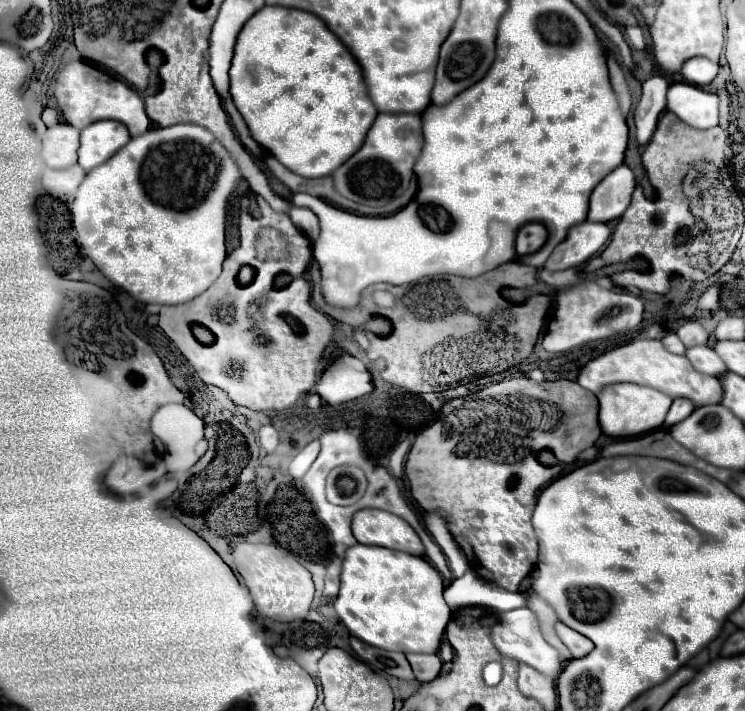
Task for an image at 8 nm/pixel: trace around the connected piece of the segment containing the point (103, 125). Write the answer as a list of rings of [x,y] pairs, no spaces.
[[[100,120],[80,132],[78,164],[88,172],[106,162],[116,150],[130,140],[130,134],[122,122]]]

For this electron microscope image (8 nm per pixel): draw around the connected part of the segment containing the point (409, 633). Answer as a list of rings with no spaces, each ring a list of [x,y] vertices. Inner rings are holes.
[[[356,544],[346,550],[340,580],[340,594],[334,608],[352,636],[376,648],[398,650],[404,654],[438,652],[422,648],[440,648],[452,612],[442,598],[442,576],[430,562],[382,546]]]

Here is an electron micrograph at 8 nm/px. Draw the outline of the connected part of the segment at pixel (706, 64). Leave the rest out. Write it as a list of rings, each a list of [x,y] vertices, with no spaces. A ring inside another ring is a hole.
[[[690,58],[690,62],[686,62],[686,66],[682,68],[682,76],[696,86],[706,86],[710,84],[716,74],[718,74],[718,62],[712,62],[708,58]]]

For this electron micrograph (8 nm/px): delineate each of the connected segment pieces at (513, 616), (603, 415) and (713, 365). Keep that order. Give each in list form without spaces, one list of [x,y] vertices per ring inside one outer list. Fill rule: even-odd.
[[[516,608],[510,612],[502,612],[500,622],[492,628],[492,640],[494,640],[496,648],[502,652],[502,656],[510,656],[510,658],[516,658],[518,662],[530,664],[532,668],[536,668],[538,672],[548,676],[556,686],[556,682],[564,670],[564,662],[562,662],[560,654],[556,652],[556,648],[546,644],[546,640],[542,638],[538,616],[532,610]]]
[[[638,384],[606,386],[602,394],[598,394],[598,400],[600,400],[600,426],[608,436],[614,436],[614,438],[640,436],[660,428],[672,406],[672,398],[668,398],[666,394],[648,386],[638,386]]]
[[[708,344],[704,346],[694,346],[686,352],[686,358],[690,358],[690,362],[694,364],[696,370],[702,370],[704,374],[714,374],[714,376],[720,376],[724,374],[728,368],[726,364],[722,362],[722,358],[716,354],[716,350]]]

